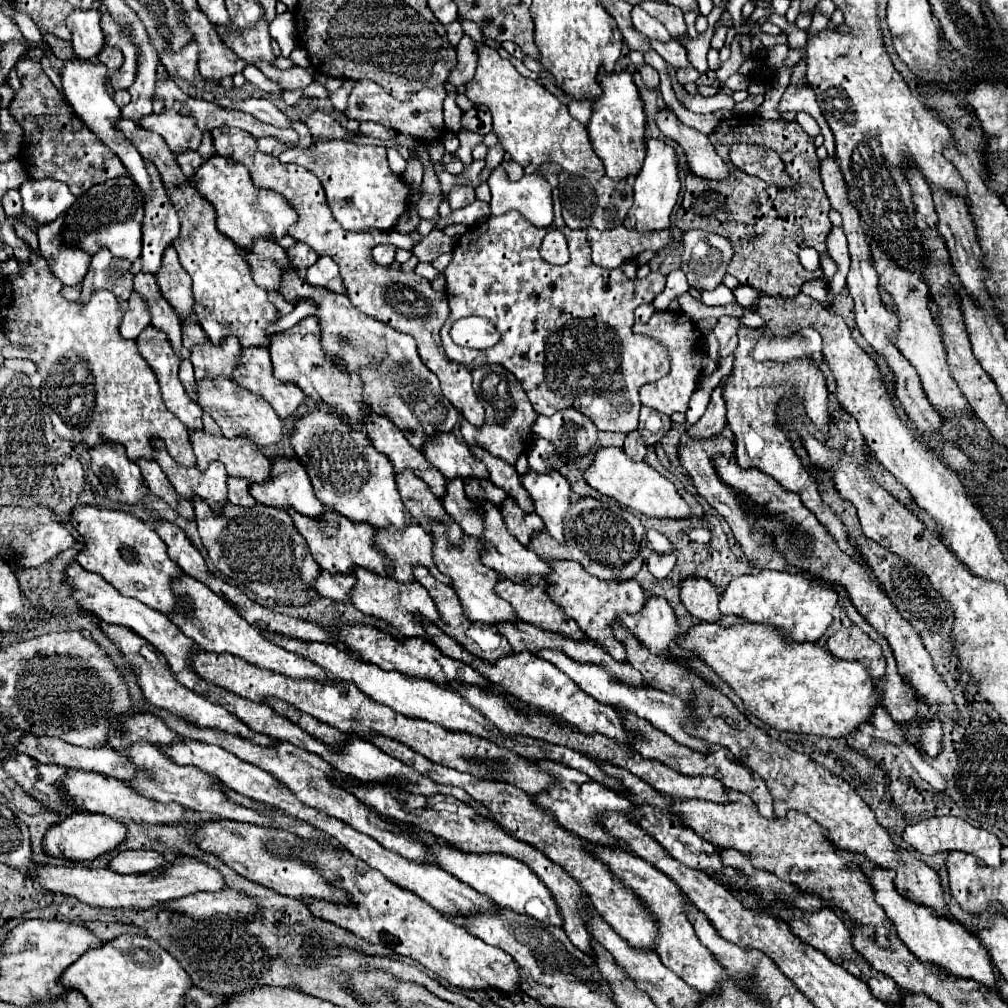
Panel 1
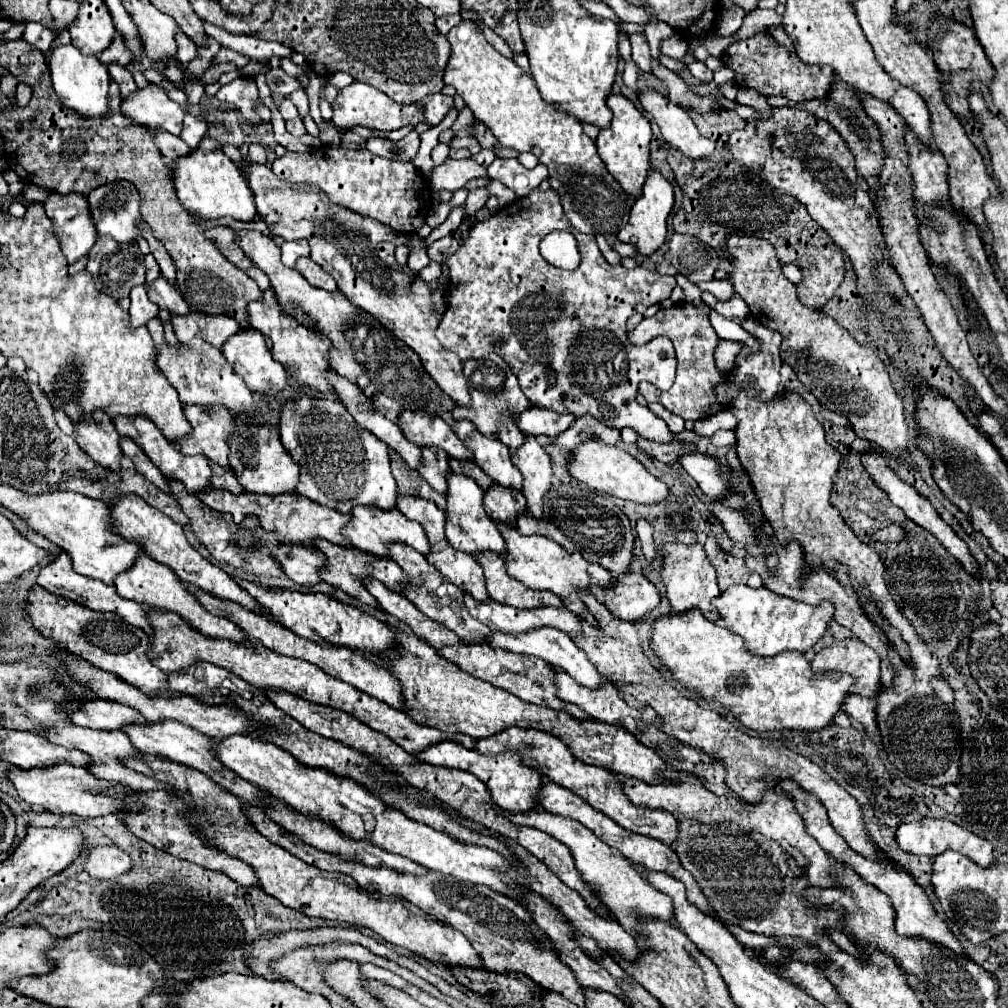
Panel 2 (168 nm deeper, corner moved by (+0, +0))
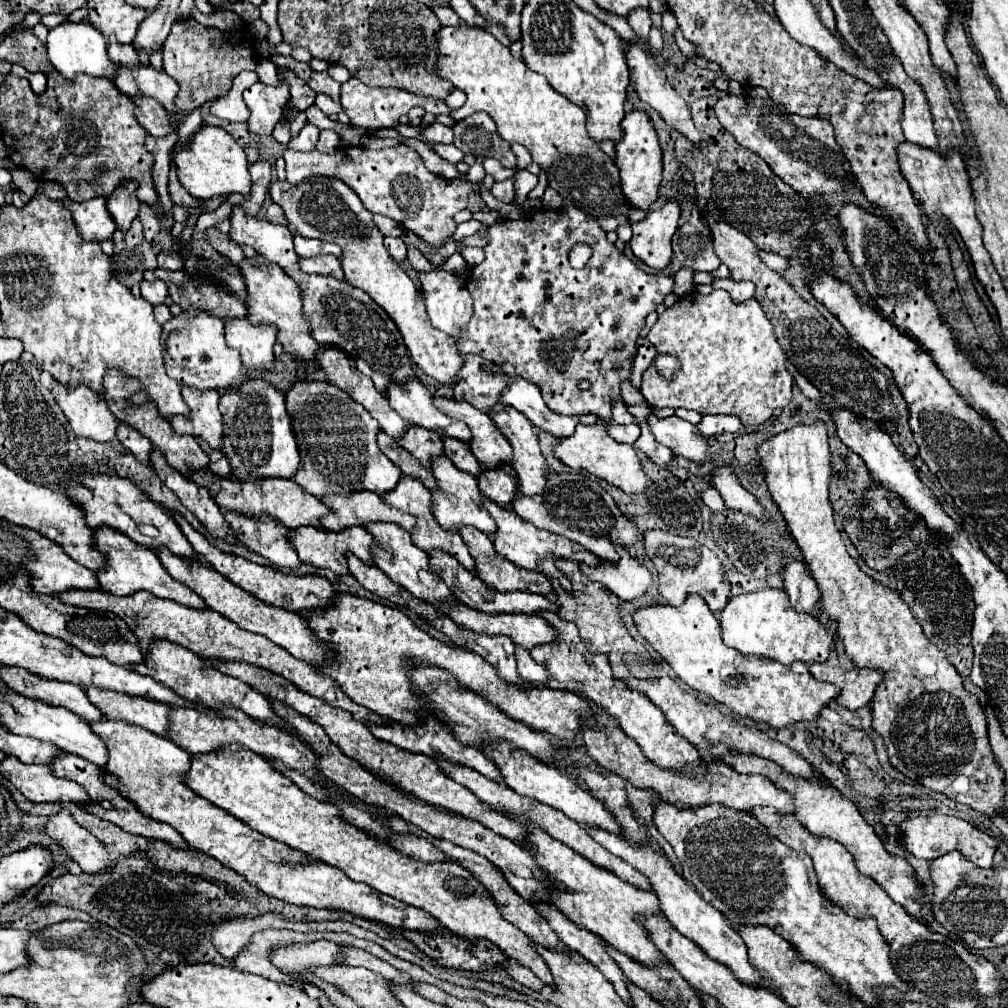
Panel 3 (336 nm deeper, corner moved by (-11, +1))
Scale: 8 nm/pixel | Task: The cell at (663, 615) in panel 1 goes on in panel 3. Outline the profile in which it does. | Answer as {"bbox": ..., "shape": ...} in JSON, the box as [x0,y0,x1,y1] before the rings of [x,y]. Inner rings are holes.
{"bbox":[580,548,654,600],"shape":[[[618,548],[618,554],[618,562],[600,562],[594,568],[580,564],[580,572],[590,580],[604,584],[620,600],[640,598],[654,584],[652,574],[648,568],[638,564],[624,548]]]}

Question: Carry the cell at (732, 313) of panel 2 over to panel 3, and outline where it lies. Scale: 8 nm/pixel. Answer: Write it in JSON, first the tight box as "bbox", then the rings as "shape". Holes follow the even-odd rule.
{"bbox":[712,278,754,302],"shape":[[[714,278],[712,282],[714,288],[720,288],[720,290],[726,290],[734,302],[744,302],[744,300],[750,300],[754,298],[754,286],[752,282],[736,282],[732,278]]]}

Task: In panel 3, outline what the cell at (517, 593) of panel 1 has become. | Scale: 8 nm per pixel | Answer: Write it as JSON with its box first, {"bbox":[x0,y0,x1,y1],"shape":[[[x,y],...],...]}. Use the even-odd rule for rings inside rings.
{"bbox":[460,526,552,594],"shape":[[[462,526],[460,536],[464,538],[464,542],[470,548],[470,554],[476,562],[476,574],[488,586],[492,586],[500,592],[504,592],[504,590],[506,592],[528,590],[534,594],[552,592],[552,584],[542,572],[524,570],[524,568],[508,562],[504,556],[498,556],[494,552],[492,540],[484,532],[480,532],[472,526]]]}

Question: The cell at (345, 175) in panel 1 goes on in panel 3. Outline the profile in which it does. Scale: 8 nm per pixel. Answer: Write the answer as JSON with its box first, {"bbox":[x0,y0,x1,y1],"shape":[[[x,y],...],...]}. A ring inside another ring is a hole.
{"bbox":[284,144,486,248],"shape":[[[404,144],[382,150],[336,148],[332,154],[322,154],[318,150],[296,152],[286,148],[284,160],[288,182],[298,184],[310,174],[340,178],[358,194],[366,210],[400,222],[406,230],[414,232],[432,248],[440,248],[442,244],[446,244],[448,238],[452,238],[456,230],[454,222],[456,212],[460,210],[482,212],[486,206],[482,196],[474,192],[470,182],[446,180],[442,176],[428,172],[422,158]]]}

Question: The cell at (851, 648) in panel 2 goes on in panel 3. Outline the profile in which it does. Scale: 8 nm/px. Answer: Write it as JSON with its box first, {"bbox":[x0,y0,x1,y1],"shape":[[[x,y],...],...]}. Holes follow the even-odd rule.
{"bbox":[810,662,882,712],"shape":[[[826,662],[812,664],[810,674],[816,680],[832,682],[834,686],[838,686],[840,694],[834,698],[834,702],[852,710],[852,712],[866,706],[872,700],[874,690],[876,690],[878,682],[882,680],[882,676],[870,668],[864,668],[864,670],[852,668],[850,672],[846,672],[846,670],[840,670],[836,666],[826,666]]]}

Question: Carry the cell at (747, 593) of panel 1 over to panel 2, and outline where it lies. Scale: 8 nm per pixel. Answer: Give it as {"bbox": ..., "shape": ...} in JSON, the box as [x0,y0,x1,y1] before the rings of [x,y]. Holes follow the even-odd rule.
{"bbox":[713,585,833,657],"shape":[[[733,585],[713,599],[715,609],[721,615],[723,627],[747,639],[747,647],[763,657],[773,657],[783,651],[805,653],[825,633],[829,619],[833,617],[833,603],[821,601],[819,605],[807,605],[785,595],[777,595],[767,587],[753,589],[749,585]]]}

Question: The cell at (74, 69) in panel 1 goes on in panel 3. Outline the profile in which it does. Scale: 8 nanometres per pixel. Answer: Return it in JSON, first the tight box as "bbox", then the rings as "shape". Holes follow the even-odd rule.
{"bbox":[46,18,116,80],"shape":[[[86,18],[80,22],[66,20],[56,28],[50,28],[46,48],[48,48],[50,64],[68,80],[72,80],[80,72],[88,76],[104,76],[104,78],[112,78],[116,72],[116,64],[106,54],[106,48],[108,48],[106,38]]]}

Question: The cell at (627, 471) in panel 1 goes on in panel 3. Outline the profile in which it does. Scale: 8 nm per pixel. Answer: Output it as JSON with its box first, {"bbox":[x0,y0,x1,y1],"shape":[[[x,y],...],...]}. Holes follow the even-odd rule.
{"bbox":[554,424,652,492],"shape":[[[592,424],[592,426],[578,426],[574,430],[572,436],[568,438],[562,438],[556,446],[554,446],[554,456],[570,466],[570,468],[580,468],[580,470],[586,470],[610,484],[614,484],[616,488],[624,490],[624,492],[640,492],[640,490],[646,490],[648,486],[652,486],[650,478],[642,472],[642,466],[640,466],[640,460],[636,456],[636,450],[630,446],[630,444],[620,444],[620,442],[614,442],[606,428],[602,424]]]}

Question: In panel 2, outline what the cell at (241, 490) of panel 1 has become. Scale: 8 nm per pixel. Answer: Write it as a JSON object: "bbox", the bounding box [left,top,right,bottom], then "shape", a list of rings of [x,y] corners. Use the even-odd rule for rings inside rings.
{"bbox":[213,463,243,495],"shape":[[[213,463],[213,485],[217,489],[223,489],[223,491],[229,491],[229,493],[235,493],[235,495],[239,495],[243,491],[243,487],[235,479],[235,475],[233,473],[227,473],[223,467],[219,467],[215,463]]]}

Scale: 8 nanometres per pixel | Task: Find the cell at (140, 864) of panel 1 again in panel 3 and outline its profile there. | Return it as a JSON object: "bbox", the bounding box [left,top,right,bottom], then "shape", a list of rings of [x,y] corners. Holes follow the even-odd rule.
{"bbox":[44,810,108,874],"shape":[[[60,810],[56,816],[48,818],[44,832],[64,848],[82,872],[96,874],[108,866],[108,852],[104,846],[88,830],[78,826],[68,810]]]}

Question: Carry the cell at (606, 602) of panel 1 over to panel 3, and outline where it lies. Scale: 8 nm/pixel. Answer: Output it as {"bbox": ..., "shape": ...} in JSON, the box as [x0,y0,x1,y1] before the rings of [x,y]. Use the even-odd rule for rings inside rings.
{"bbox":[482,498,600,590],"shape":[[[482,498],[482,502],[484,502],[486,510],[490,512],[490,516],[494,518],[496,528],[498,528],[498,530],[492,534],[494,550],[496,550],[500,556],[508,558],[510,562],[514,562],[516,566],[528,568],[528,570],[540,570],[542,574],[560,580],[560,584],[564,586],[564,590],[572,590],[572,588],[570,588],[570,582],[568,582],[568,580],[560,574],[560,570],[554,566],[554,560],[556,560],[556,558],[570,558],[570,560],[574,560],[576,564],[582,564],[582,562],[584,562],[584,564],[588,564],[588,566],[596,566],[596,564],[600,562],[600,558],[594,556],[592,552],[588,552],[584,546],[580,546],[580,544],[576,544],[576,542],[572,542],[572,540],[568,540],[568,538],[564,538],[564,536],[558,536],[558,534],[552,534],[552,532],[548,532],[548,530],[536,528],[534,524],[522,520],[522,518],[520,518],[516,512],[512,512],[510,508],[496,506],[496,502],[492,502],[492,500],[488,500],[488,498]]]}

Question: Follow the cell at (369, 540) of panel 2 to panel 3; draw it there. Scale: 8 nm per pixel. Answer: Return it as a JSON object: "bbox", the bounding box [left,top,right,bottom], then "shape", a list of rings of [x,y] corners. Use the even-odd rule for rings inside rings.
{"bbox":[320,492,416,530],"shape":[[[354,492],[348,496],[330,494],[322,502],[330,508],[328,516],[320,518],[320,524],[328,530],[342,530],[348,526],[364,526],[366,522],[394,522],[406,530],[412,530],[416,520],[384,502],[374,492]]]}

